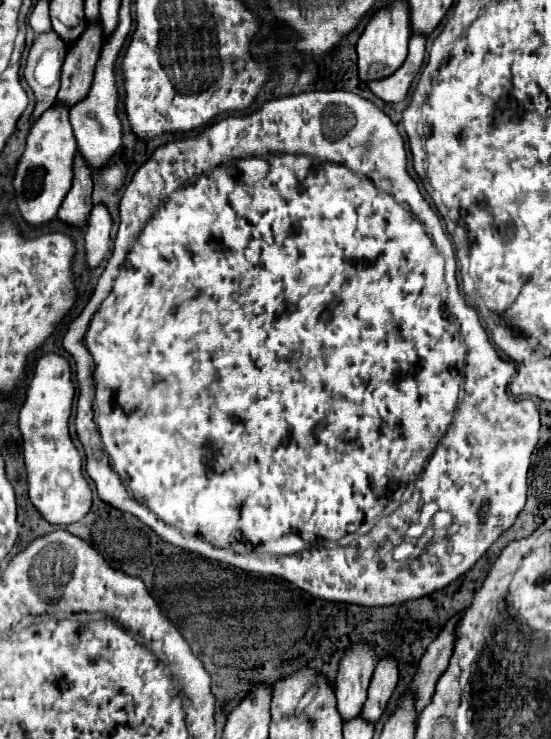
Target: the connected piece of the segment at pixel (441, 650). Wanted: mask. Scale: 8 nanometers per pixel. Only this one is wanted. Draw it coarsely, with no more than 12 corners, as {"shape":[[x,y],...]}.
{"shape":[[464,612],[444,624],[426,648],[412,688],[418,714],[430,702],[440,672],[450,662],[456,624]]}

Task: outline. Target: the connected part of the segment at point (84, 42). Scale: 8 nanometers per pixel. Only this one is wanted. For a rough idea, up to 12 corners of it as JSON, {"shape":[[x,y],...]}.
{"shape":[[100,22],[68,48],[56,100],[72,106],[88,94],[102,48]]}

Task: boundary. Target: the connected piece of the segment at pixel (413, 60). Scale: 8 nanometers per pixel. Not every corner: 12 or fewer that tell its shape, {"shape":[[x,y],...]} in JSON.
{"shape":[[412,34],[408,56],[392,76],[368,82],[386,102],[406,96],[422,66],[424,34]]}

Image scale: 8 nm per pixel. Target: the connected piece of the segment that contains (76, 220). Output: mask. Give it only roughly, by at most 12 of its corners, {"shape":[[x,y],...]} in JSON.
{"shape":[[80,152],[74,180],[58,218],[86,226],[92,210],[92,176]]}

